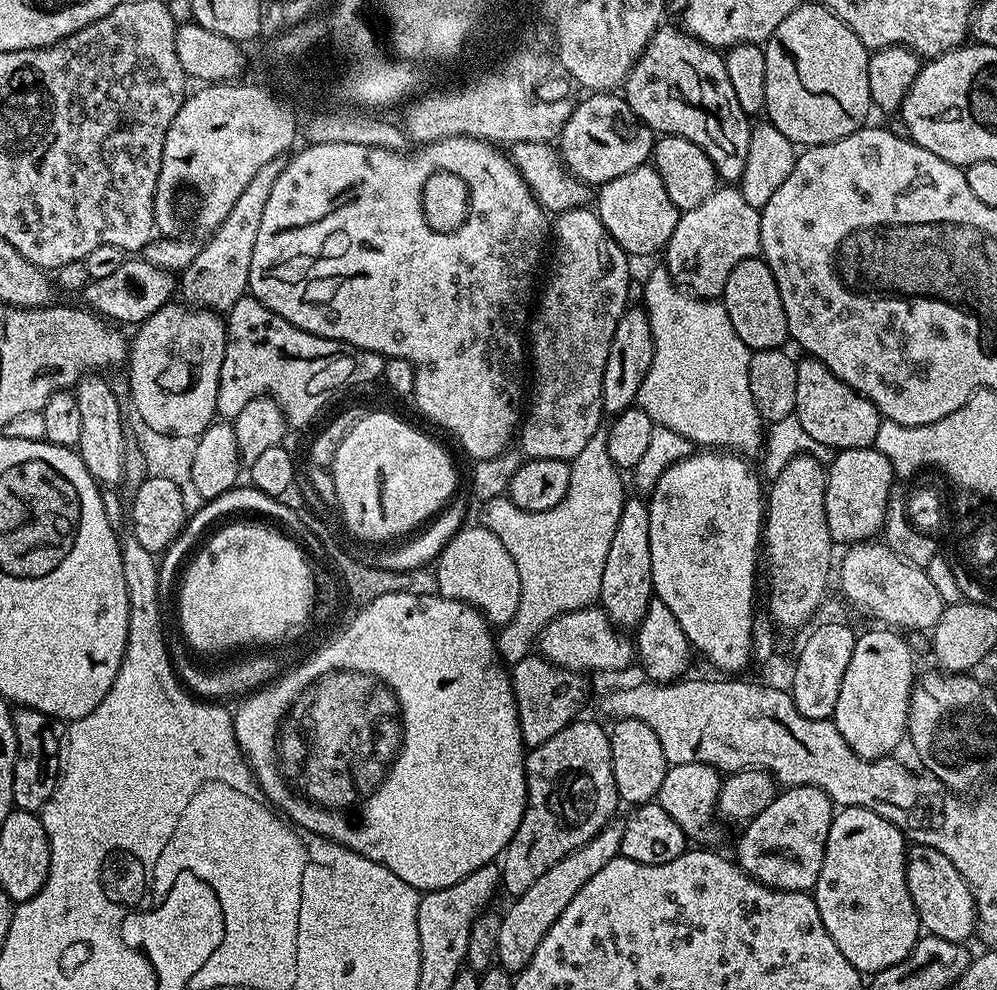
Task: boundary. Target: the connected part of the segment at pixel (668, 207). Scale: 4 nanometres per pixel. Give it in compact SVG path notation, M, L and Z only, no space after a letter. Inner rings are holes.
M651 163L599 185L594 196L594 211L600 217L602 226L606 226L610 238L614 238L620 249L632 258L663 253L681 214L674 202L670 202L670 194L666 194L666 186L662 186L662 178Z

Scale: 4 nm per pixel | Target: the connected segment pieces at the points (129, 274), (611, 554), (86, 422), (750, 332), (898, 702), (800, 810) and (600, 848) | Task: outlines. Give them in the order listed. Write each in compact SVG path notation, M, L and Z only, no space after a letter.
M128 258L122 266L118 266L116 273L108 275L107 278L89 280L82 299L91 311L117 325L139 326L149 320L163 304L169 303L177 292L178 280L171 271L152 265L143 258Z
M625 499L614 539L606 553L606 566L602 570L602 586L598 590L598 604L617 629L635 629L642 622L648 604L654 599L652 567L650 566L650 514L642 499Z
M100 374L81 375L74 395L78 402L79 415L82 418L82 432L78 451L86 470L101 486L116 486L124 480L124 412L120 409L120 400L116 392L103 380Z
M764 259L743 260L738 262L738 266L734 266L734 270L730 270L722 303L730 316L734 330L738 332L738 338L748 349L761 352L771 348L784 348L789 343L786 310L782 310L782 298L778 294L774 274L770 274L770 266Z
M875 626L869 632L860 632L856 637L854 654L850 654L850 666L842 677L842 690L838 690L838 706L834 706L832 720L838 734L846 738L846 746L864 760L882 760L893 755L900 743L905 743L908 730L908 707L914 677L918 668L912 665L912 648L903 640L899 631L888 626Z
M798 786L797 788L784 788L762 814L747 821L743 825L744 833L736 844L735 863L739 864L747 876L753 876L760 884L767 888L777 888L783 892L808 892L815 889L818 874L822 870L822 858L826 838L830 834L834 805L832 799L822 790L814 786Z
M623 819L609 820L607 826L598 830L598 834L594 834L588 844L566 854L562 862L554 862L554 866L550 866L546 874L541 874L521 896L515 897L508 909L503 909L496 951L499 967L505 968L509 974L519 974L526 967L530 958L534 958L534 950L538 950L538 942L546 938L550 926L554 926L562 910L570 906L574 894L578 894L578 890L582 890L582 886L586 886L586 882L590 882L590 878L594 878L594 874L598 874L598 870L602 870L606 862L620 855L623 833Z

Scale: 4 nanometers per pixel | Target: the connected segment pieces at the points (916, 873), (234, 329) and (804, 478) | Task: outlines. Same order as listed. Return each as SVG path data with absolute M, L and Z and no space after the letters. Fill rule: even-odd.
M916 846L913 849L908 852L906 886L910 890L910 898L916 907L923 931L955 944L968 942L976 932L976 903L966 882L958 870L954 870L954 862L950 862L946 854L927 846Z
M250 294L238 298L238 302L234 302L234 306L228 309L226 327L228 341L226 342L226 354L222 358L222 374L216 406L219 415L228 422L236 419L236 415L246 407L246 402L271 394L276 403L280 405L280 409L284 411L284 419L289 425L293 429L300 428L315 418L316 411L324 404L324 395L327 392L336 392L339 388L346 387L347 384L352 388L358 387L359 384L372 384L384 375L385 357L370 350L362 350L337 340L310 334L286 322L286 318L271 312L266 305L258 302Z
M812 455L796 456L783 467L782 472L777 476L771 477L770 484L772 489L766 492L766 507L764 509L764 521L762 523L762 576L768 579L768 605L766 611L775 621L784 628L800 628L816 611L820 608L820 603L824 600L824 591L828 588L828 575L833 575L834 560L832 564L832 548L834 549L834 541L830 534L830 526L826 526L826 468Z

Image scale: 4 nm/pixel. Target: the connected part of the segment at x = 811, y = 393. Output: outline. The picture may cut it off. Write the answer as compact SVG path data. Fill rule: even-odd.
M805 355L796 360L798 374L798 398L796 411L807 434L822 445L839 450L842 448L870 448L876 443L881 414L865 396L860 396L846 382L842 382L822 362Z

